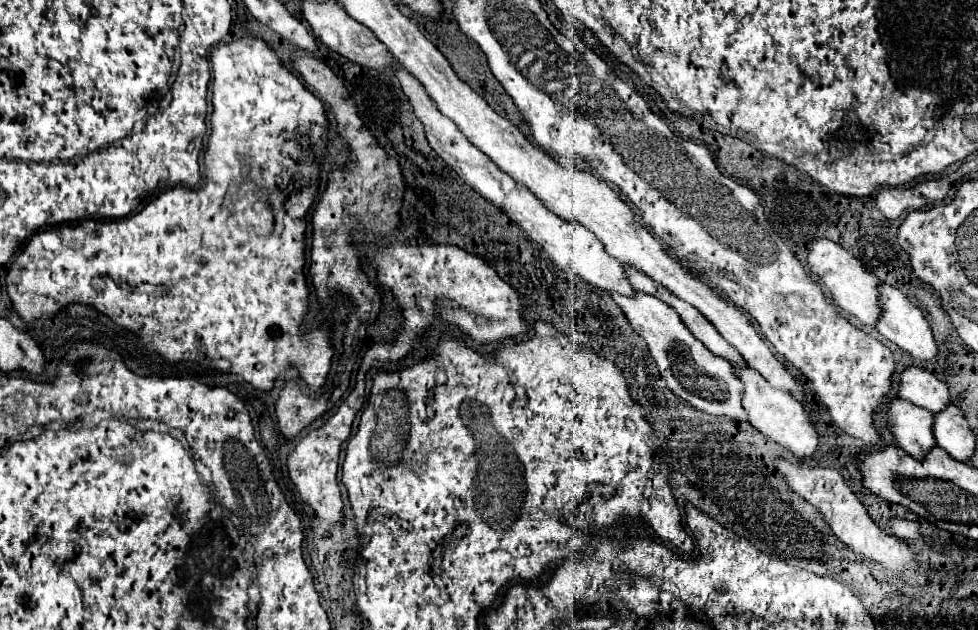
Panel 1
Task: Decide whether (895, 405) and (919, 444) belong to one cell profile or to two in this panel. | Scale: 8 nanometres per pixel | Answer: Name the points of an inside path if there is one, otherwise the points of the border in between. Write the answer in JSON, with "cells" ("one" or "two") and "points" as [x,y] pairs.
{"cells":"one","points":[[912,423]]}

